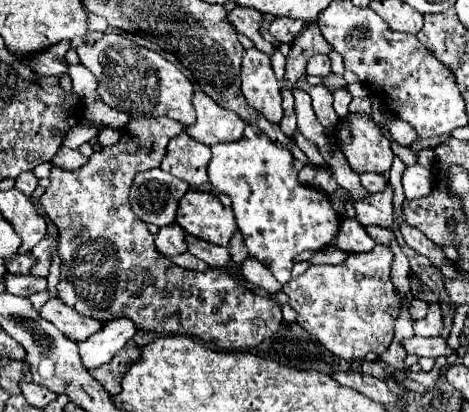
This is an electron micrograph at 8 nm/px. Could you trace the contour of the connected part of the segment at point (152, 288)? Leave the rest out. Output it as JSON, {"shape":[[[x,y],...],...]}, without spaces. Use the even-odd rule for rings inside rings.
{"shape":[[[169,117],[135,119],[127,123],[129,133],[123,133],[121,141],[113,147],[105,147],[93,153],[89,161],[77,171],[65,171],[59,167],[51,169],[49,187],[39,197],[45,213],[59,227],[59,257],[61,257],[61,281],[59,297],[65,305],[71,305],[83,317],[93,317],[99,321],[111,321],[117,317],[129,317],[137,329],[153,331],[159,335],[187,335],[197,337],[207,345],[217,349],[249,349],[257,347],[265,339],[273,337],[283,321],[281,307],[269,297],[259,297],[237,283],[241,275],[239,263],[225,269],[209,269],[205,273],[183,269],[175,265],[165,255],[157,253],[153,235],[149,233],[145,221],[137,219],[131,205],[127,203],[127,193],[133,185],[133,177],[141,171],[159,167],[165,157],[165,147],[169,139],[179,135],[185,127]]]}

